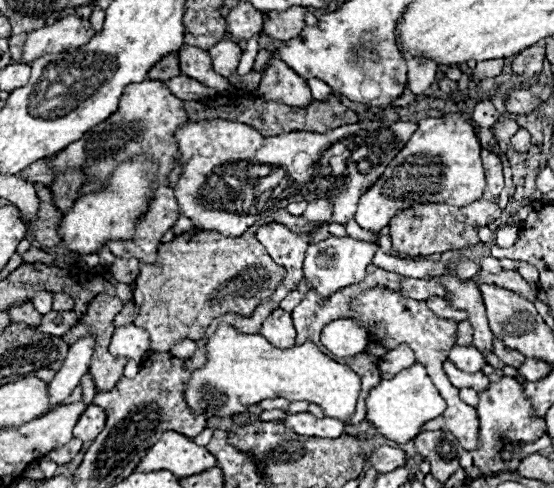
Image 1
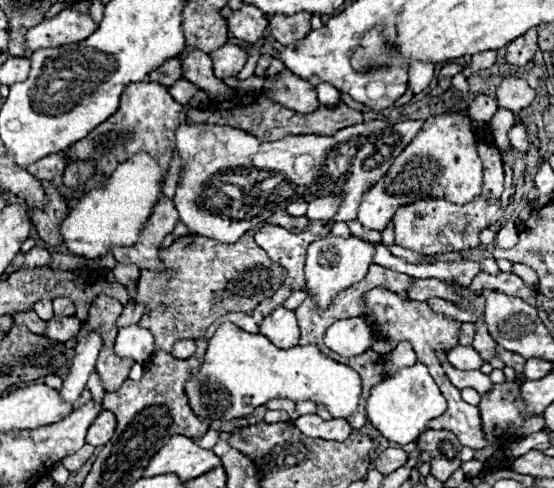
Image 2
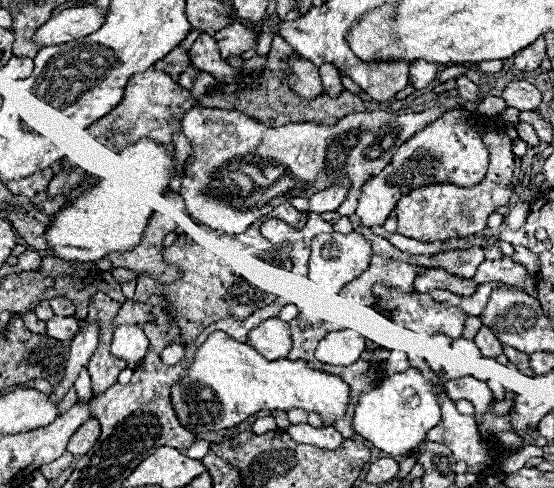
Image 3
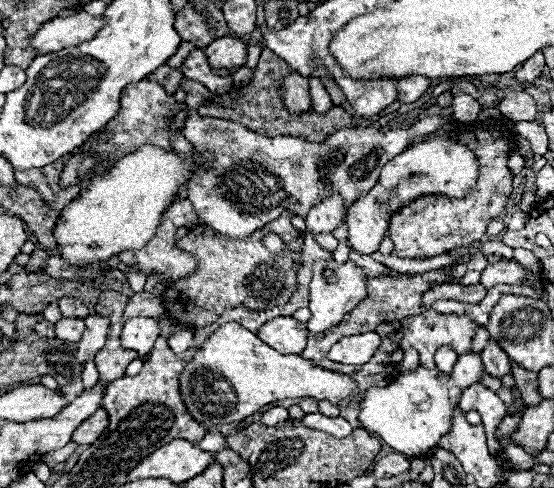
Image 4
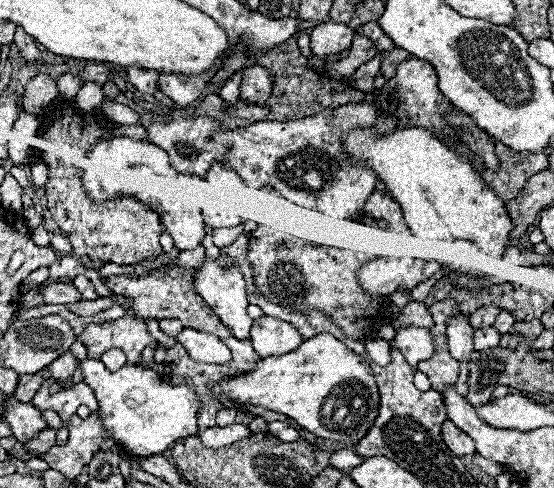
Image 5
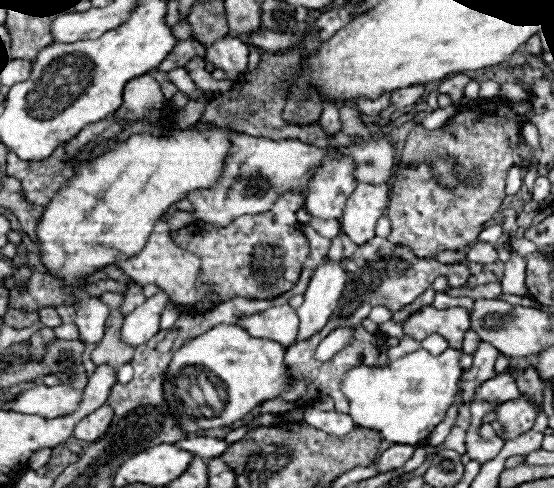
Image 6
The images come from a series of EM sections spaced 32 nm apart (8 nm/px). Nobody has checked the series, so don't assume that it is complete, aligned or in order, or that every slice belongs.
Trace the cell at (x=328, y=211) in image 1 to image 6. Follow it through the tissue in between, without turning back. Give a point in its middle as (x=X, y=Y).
(x=334, y=183)

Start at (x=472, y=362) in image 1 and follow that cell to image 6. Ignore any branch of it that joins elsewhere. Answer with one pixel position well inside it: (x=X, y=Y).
(x=407, y=400)

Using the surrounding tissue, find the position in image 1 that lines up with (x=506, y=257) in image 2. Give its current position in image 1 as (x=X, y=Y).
(x=505, y=254)

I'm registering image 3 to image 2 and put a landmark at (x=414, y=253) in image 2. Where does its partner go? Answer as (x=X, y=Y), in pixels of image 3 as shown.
(x=417, y=243)

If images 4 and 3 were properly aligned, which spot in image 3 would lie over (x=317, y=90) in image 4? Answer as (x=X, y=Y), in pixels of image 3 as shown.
(x=329, y=78)

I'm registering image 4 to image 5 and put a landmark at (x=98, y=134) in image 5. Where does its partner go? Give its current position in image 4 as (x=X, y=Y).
(x=457, y=139)

